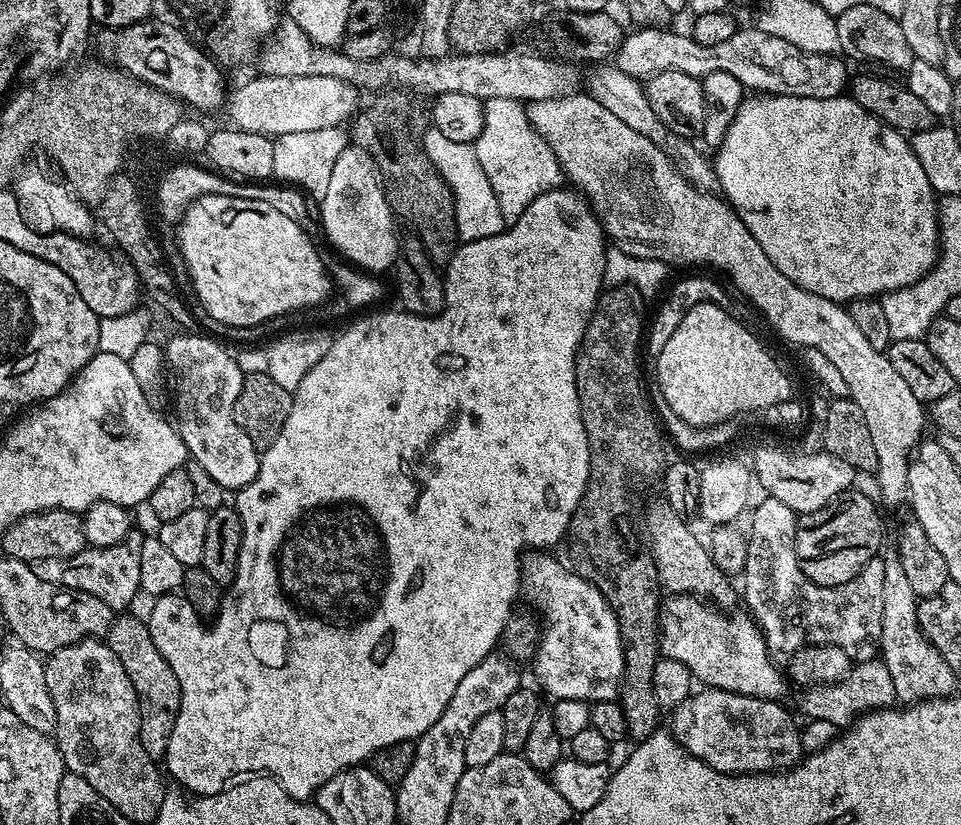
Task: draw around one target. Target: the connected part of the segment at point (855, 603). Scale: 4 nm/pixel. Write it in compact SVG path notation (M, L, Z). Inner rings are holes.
M770 495L763 497L764 501L753 507L752 525L746 528L748 535L748 561L744 564L742 579L744 579L744 592L742 588L742 600L748 603L747 611L751 613L757 624L760 625L760 630L764 634L764 641L768 643L768 651L772 653L773 657L781 658L780 656L792 656L799 650L803 644L812 643L812 646L831 646L833 648L840 648L842 651L848 653L852 658L868 658L877 651L877 641L882 634L882 586L884 585L884 562L883 559L877 558L868 563L866 569L866 577L868 576L868 584L860 584L861 582L853 582L850 584L843 584L842 586L818 586L810 578L806 578L806 574L800 568L800 563L796 557L796 522L798 513L790 510L790 506L786 506L786 502L778 502L778 498Z

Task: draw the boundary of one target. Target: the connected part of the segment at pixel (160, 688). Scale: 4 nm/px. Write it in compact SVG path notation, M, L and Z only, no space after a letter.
M120 614L115 617L108 631L106 637L106 643L112 648L114 654L118 656L120 662L122 662L122 667L126 670L127 677L133 682L134 690L137 692L137 702L140 703L140 728L141 728L141 740L143 749L146 750L146 754L150 756L152 760L159 761L161 757L165 755L168 751L168 743L170 742L170 734L174 730L174 722L178 718L178 710L180 709L180 683L178 678L174 678L174 670L170 670L170 662L166 662L166 658L162 658L162 654L158 654L158 646L154 646L154 638L150 638L150 630L148 629L147 623L143 619L140 620L136 616L124 616L128 614Z

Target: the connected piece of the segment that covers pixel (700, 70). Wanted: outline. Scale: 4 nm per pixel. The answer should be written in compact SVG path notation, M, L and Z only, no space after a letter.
M637 27L620 41L614 53L615 67L637 78L647 78L662 70L682 70L682 74L699 76L714 72L734 74L745 89L756 94L834 98L845 95L850 84L850 71L839 55L814 54L794 46L786 38L766 34L761 28L741 27L726 42L703 44L690 34L667 32L667 27Z

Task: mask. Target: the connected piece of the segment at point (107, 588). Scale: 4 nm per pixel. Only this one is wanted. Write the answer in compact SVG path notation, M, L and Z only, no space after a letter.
M127 543L106 546L105 548L85 547L77 556L67 560L39 561L38 571L42 578L60 584L63 588L82 590L102 598L106 606L114 610L124 610L128 603L140 592L140 554L135 547L128 548Z

